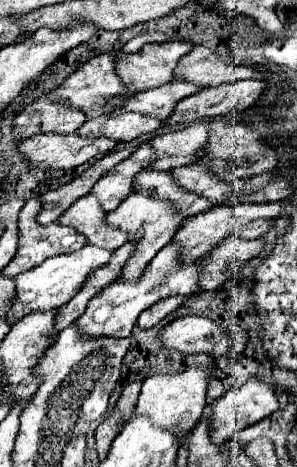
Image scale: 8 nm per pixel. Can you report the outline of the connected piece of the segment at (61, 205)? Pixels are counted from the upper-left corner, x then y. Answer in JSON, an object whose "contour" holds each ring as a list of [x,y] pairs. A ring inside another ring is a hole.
{"contour":[[[122,148],[122,150],[114,150],[106,156],[102,156],[100,160],[96,160],[88,170],[84,170],[78,178],[74,178],[72,182],[50,190],[46,194],[40,196],[40,204],[42,210],[36,216],[36,220],[46,226],[48,222],[56,222],[72,202],[76,202],[78,198],[82,198],[84,194],[88,194],[92,190],[92,186],[96,184],[96,180],[106,174],[108,170],[112,170],[116,164],[120,164],[124,158],[128,158],[132,154],[132,148]]]}

